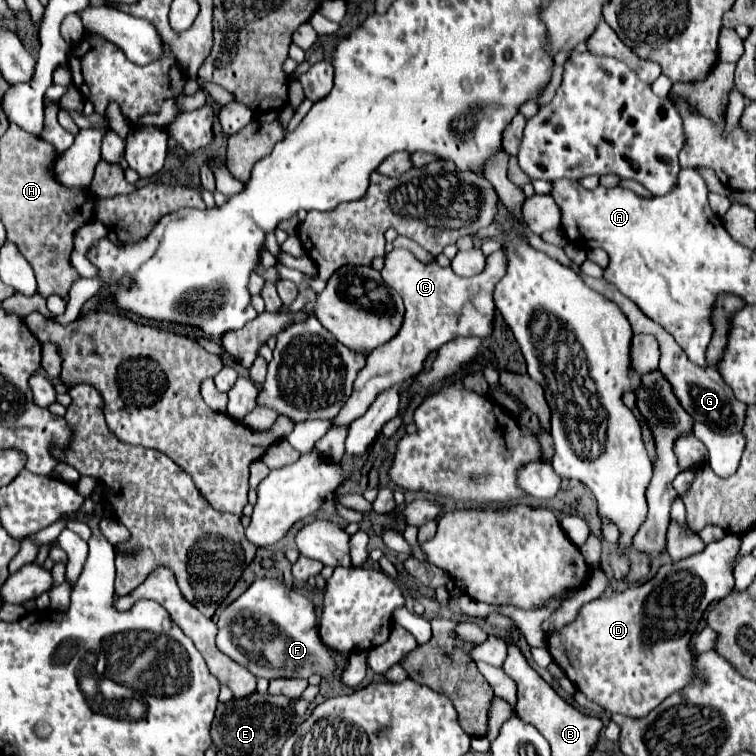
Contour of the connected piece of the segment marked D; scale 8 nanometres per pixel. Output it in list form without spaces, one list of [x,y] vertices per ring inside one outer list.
[[[725,536],[715,544],[707,544],[697,556],[661,566],[659,572],[641,586],[633,586],[609,598],[597,598],[585,604],[571,624],[565,624],[547,636],[547,650],[553,662],[565,672],[577,690],[585,694],[587,700],[597,702],[611,714],[623,714],[629,718],[647,716],[667,696],[681,692],[681,688],[689,686],[695,678],[695,654],[689,648],[691,638],[697,632],[707,608],[733,592],[733,564],[739,548],[741,538]]]

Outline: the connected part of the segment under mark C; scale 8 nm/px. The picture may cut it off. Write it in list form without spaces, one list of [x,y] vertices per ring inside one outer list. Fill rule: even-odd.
[[[393,250],[385,256],[381,276],[403,298],[405,320],[399,334],[393,340],[375,348],[369,354],[365,368],[359,372],[355,380],[351,398],[345,402],[345,406],[335,418],[335,426],[351,424],[353,420],[357,420],[367,412],[369,404],[377,398],[379,392],[419,374],[425,358],[431,352],[439,350],[449,340],[457,336],[487,338],[493,332],[493,318],[495,318],[493,290],[495,284],[505,276],[505,254],[495,252],[487,256],[487,268],[479,276],[459,278],[457,274],[451,272],[451,268],[441,268],[435,260],[421,262],[409,250]]]

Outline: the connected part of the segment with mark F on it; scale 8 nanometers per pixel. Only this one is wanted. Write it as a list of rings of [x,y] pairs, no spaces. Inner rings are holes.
[[[255,580],[237,602],[227,606],[219,620],[217,646],[229,658],[249,668],[257,678],[309,678],[311,674],[329,676],[335,670],[335,660],[321,644],[315,628],[315,608],[311,600],[297,590],[289,590],[279,580]],[[245,612],[263,614],[261,620],[247,620]]]

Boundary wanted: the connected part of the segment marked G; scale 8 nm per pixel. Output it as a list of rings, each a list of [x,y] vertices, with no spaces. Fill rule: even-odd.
[[[583,276],[585,284],[593,290],[597,290],[601,296],[605,296],[607,300],[615,302],[623,314],[629,318],[631,326],[633,326],[633,332],[635,334],[653,334],[659,342],[659,348],[661,348],[661,358],[659,358],[659,370],[665,374],[665,378],[673,384],[673,390],[681,402],[681,406],[691,414],[693,420],[697,422],[703,422],[705,426],[709,426],[713,432],[717,434],[723,434],[723,436],[729,436],[729,434],[737,434],[741,432],[743,428],[743,422],[745,422],[745,410],[747,410],[747,404],[739,402],[735,396],[733,396],[733,390],[725,384],[725,380],[721,378],[721,374],[717,372],[717,368],[697,368],[697,364],[693,364],[685,352],[681,352],[679,344],[673,340],[673,336],[669,332],[665,332],[659,324],[655,324],[653,320],[649,320],[633,302],[629,302],[625,296],[621,296],[621,292],[617,292],[617,288],[609,286],[607,280],[603,278],[589,278],[589,276]]]

